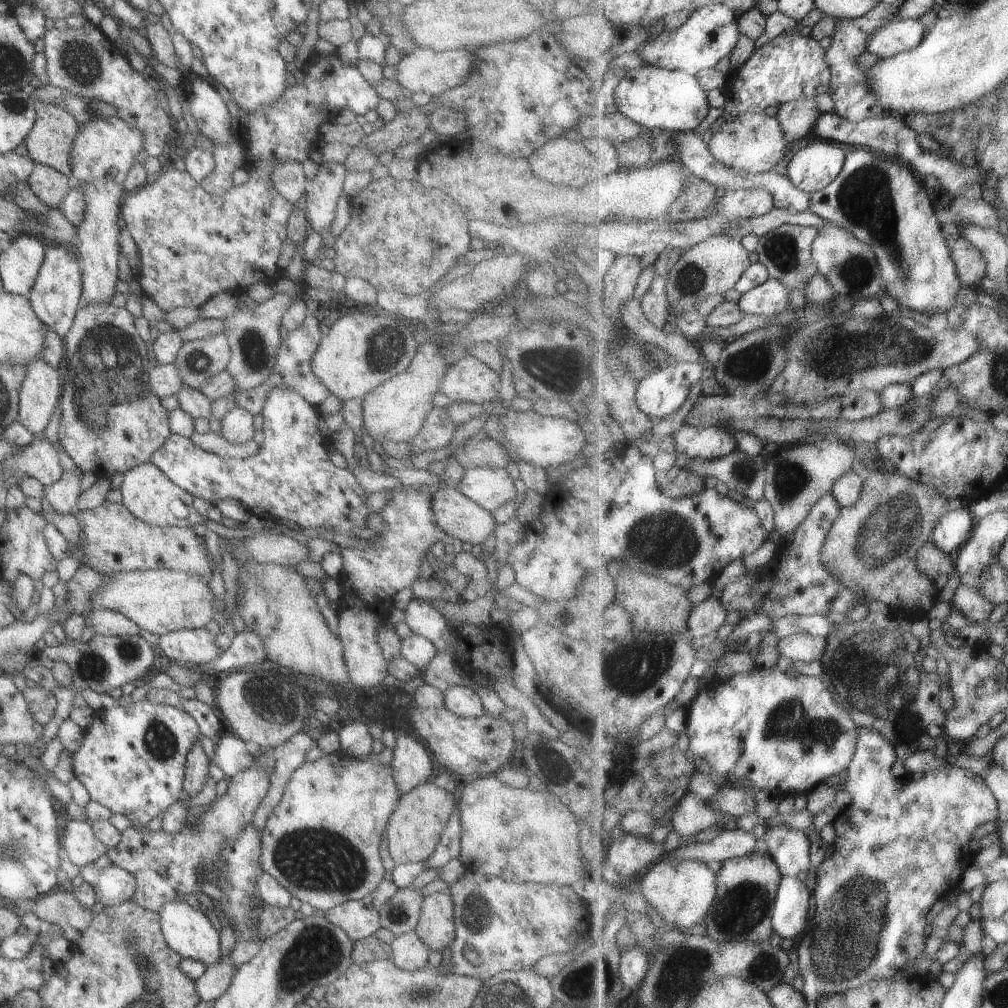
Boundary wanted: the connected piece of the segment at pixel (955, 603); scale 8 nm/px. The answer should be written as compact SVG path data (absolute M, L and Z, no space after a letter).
M959 584L949 603L951 611L958 609L970 622L985 620L993 610L999 611L990 600L984 599L979 591Z

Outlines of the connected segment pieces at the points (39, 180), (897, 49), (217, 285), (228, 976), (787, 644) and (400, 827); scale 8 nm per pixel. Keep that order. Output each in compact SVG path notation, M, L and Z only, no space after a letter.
M34 163L31 174L25 181L31 192L50 209L57 208L72 182L69 176L41 163Z
M905 19L879 27L866 40L866 50L879 59L915 48L924 37L926 26L919 20Z
M335 55L310 56L305 64L303 84L287 85L273 105L249 113L247 132L236 136L244 147L241 157L247 164L248 178L243 184L233 185L222 195L210 195L186 172L166 164L141 188L123 194L119 216L137 247L141 263L137 275L140 290L163 311L183 307L199 309L217 293L226 291L242 296L254 282L275 285L283 276L276 262L286 238L286 220L294 204L273 190L268 179L270 168L285 159L299 163L307 157L309 150L321 142L319 125L333 121L340 109L348 108L353 114L364 115L374 109L380 99L354 66L341 64Z
M223 955L194 982L195 996L199 1002L213 1002L229 986L236 968L228 955Z
M797 633L779 640L777 650L792 661L822 662L822 656L826 651L826 638L811 633Z
M426 781L399 797L384 826L388 854L394 864L423 863L433 852L449 815L456 808L456 803L454 794Z

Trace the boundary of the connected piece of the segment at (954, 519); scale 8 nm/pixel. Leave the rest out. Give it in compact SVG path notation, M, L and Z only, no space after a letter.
M967 503L958 509L950 510L939 519L932 534L933 542L943 552L954 556L970 541L976 522Z

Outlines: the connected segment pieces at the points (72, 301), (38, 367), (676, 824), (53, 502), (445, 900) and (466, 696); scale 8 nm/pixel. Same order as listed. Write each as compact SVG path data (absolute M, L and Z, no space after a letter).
M61 243L55 248L47 248L44 251L43 262L25 297L43 326L52 330L58 337L63 337L69 330L75 313L79 309L77 304L81 294L81 283L82 278L75 251Z
M41 359L29 361L24 367L15 421L33 435L45 430L60 399L62 381L59 372Z
M686 790L686 793L677 802L677 809L673 814L673 832L683 842L679 847L697 842L697 834L705 828L719 824L715 812L705 806L704 798Z
M75 467L75 470L63 471L62 475L51 484L43 487L42 497L57 514L72 512L73 505L81 494L79 482L84 472Z
M447 890L429 893L423 899L413 931L429 952L441 953L454 939L452 910L453 903Z
M463 685L447 688L442 691L442 695L442 706L455 716L476 717L486 713L477 694Z

